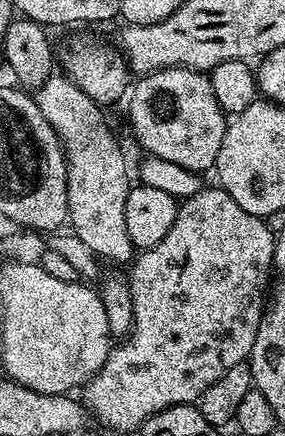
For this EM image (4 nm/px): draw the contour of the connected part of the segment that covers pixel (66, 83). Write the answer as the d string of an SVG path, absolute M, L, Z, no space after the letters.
M53 72L41 86L35 87L38 112L46 116L50 128L60 138L64 159L68 161L66 200L71 233L85 242L96 257L108 262L131 263L134 247L126 232L126 196L130 189L128 162L114 131L104 119L101 103L90 100L67 74Z

